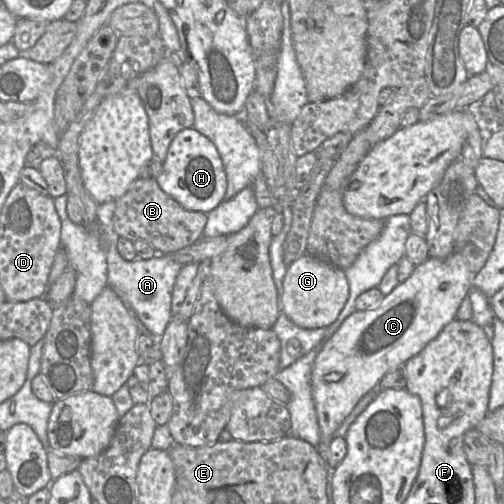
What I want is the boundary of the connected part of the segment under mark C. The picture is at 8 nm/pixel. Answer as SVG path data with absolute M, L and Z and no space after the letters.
M454 252L445 259L429 256L425 262L415 266L404 282L382 297L377 305L364 311L356 310L349 315L337 331L323 343L312 369L312 394L321 435L317 448L325 461L326 450L336 436L336 431L362 397L376 391L388 372L403 367L409 359L435 339L448 323L456 319L461 302L472 289L472 278L473 274L460 254Z

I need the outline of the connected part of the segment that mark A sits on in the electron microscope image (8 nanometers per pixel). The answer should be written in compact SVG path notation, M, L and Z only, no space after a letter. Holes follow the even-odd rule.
M67 196L53 198L53 203L61 221L60 243L65 251L69 267L76 272L73 294L91 304L105 286L110 286L130 310L133 310L143 325L155 336L162 336L172 318L172 291L183 265L177 263L171 255L156 255L143 260L136 258L124 260L116 247L117 235L113 230L113 215L116 201L97 206L97 222L83 226L74 224L67 215ZM114 240L115 242L110 242Z

